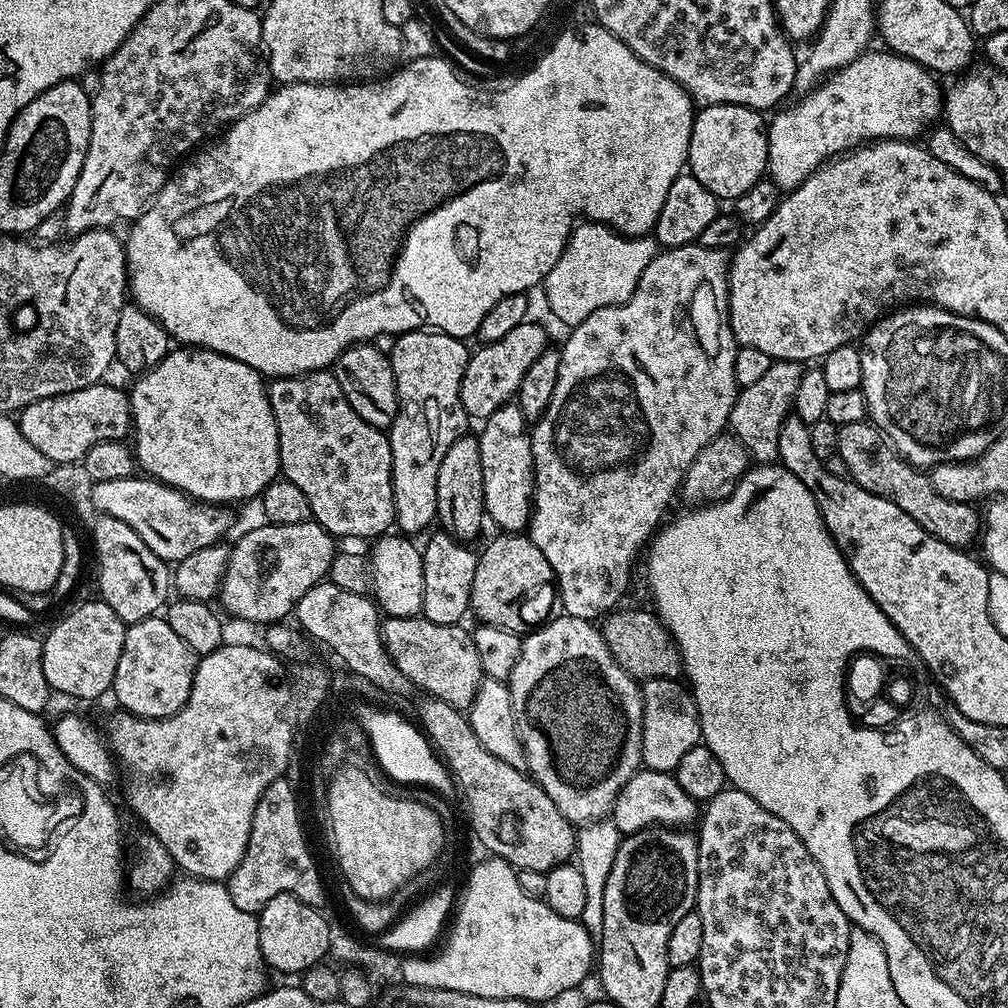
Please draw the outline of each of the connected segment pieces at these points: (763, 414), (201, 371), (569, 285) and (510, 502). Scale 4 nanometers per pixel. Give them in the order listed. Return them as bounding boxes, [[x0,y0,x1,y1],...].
[[729,360,804,463],[130,346,281,506],[542,223,657,326],[478,403,536,532]]

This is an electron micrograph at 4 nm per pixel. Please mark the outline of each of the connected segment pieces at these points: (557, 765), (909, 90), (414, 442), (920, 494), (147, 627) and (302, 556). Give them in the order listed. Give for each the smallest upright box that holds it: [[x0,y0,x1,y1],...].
[[506,614,644,826],[766,51,942,188],[386,330,470,534],[835,419,982,550],[110,615,198,720],[218,520,338,626]]

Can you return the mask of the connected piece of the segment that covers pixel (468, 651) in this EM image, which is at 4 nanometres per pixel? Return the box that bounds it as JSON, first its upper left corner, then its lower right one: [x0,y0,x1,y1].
[380,614,485,710]

